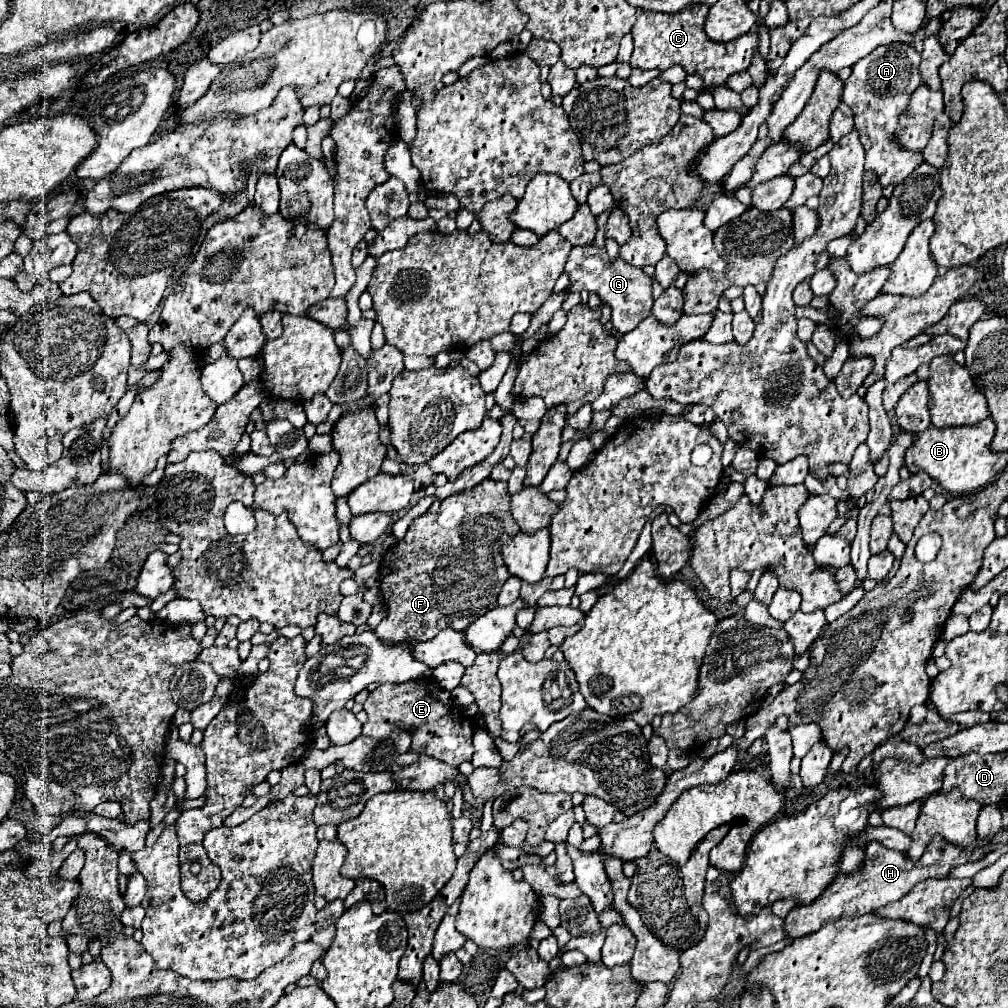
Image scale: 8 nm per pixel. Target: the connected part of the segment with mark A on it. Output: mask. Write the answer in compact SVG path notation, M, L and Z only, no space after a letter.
M889 44L885 48L877 48L853 64L853 72L843 88L843 102L853 110L855 130L859 132L861 144L867 152L865 170L877 172L881 186L901 184L901 180L905 180L923 162L923 154L901 148L893 140L897 120L907 108L909 96L921 84L919 60L921 56L917 50L907 44Z

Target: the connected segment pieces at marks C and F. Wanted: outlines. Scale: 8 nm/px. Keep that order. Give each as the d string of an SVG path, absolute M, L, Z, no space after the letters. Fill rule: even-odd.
M694 4L691 8L677 14L657 14L641 12L631 34L633 34L633 56L629 66L639 70L659 68L665 70L671 64L681 64L689 74L699 74L705 86L721 86L735 72L745 72L751 66L751 58L757 50L757 36L745 34L733 42L713 42L707 38L704 23L709 11L705 4Z
M487 478L473 490L445 498L439 512L425 512L411 522L407 536L387 550L381 562L381 592L387 616L375 628L375 636L383 644L425 642L435 638L443 628L463 632L473 620L497 606L497 596L509 578L509 572L503 566L501 546L519 532L519 526L509 510L509 500L507 482Z

